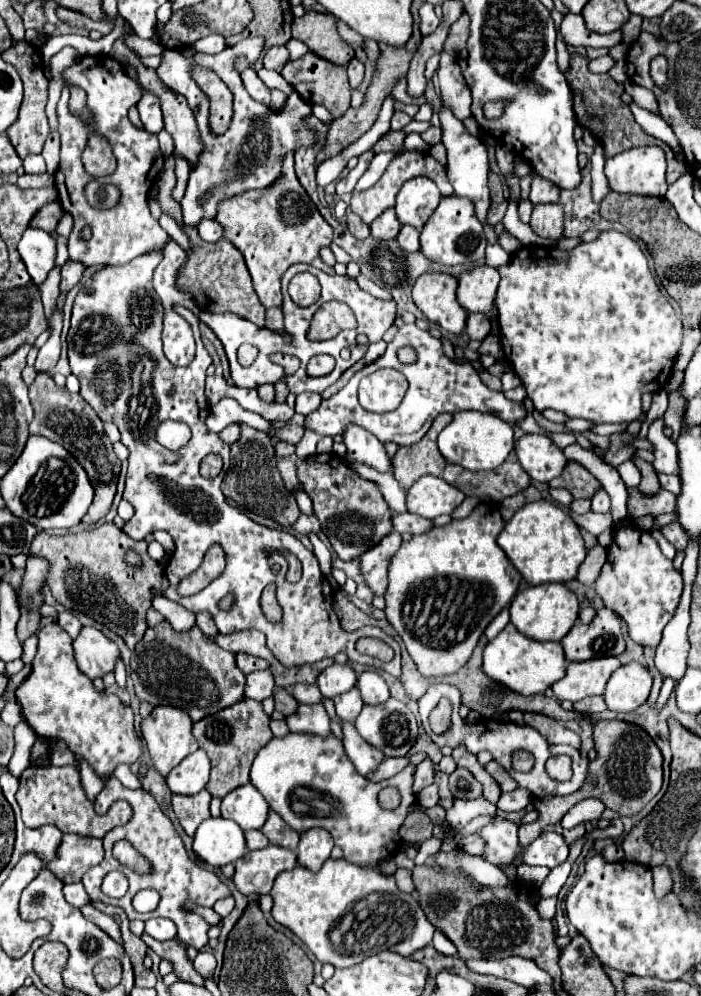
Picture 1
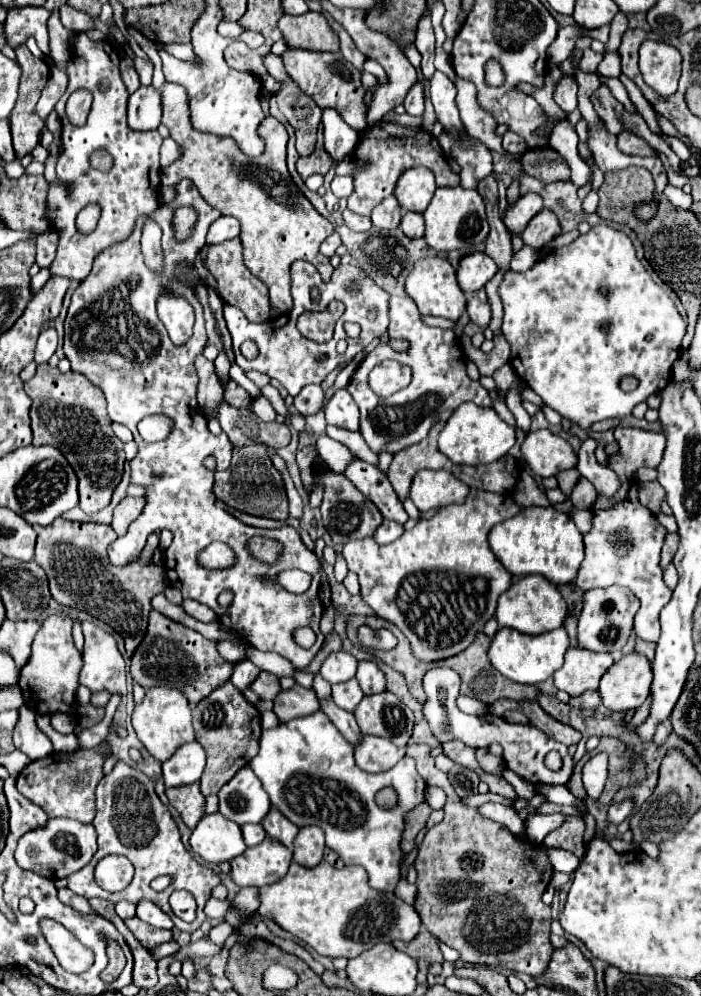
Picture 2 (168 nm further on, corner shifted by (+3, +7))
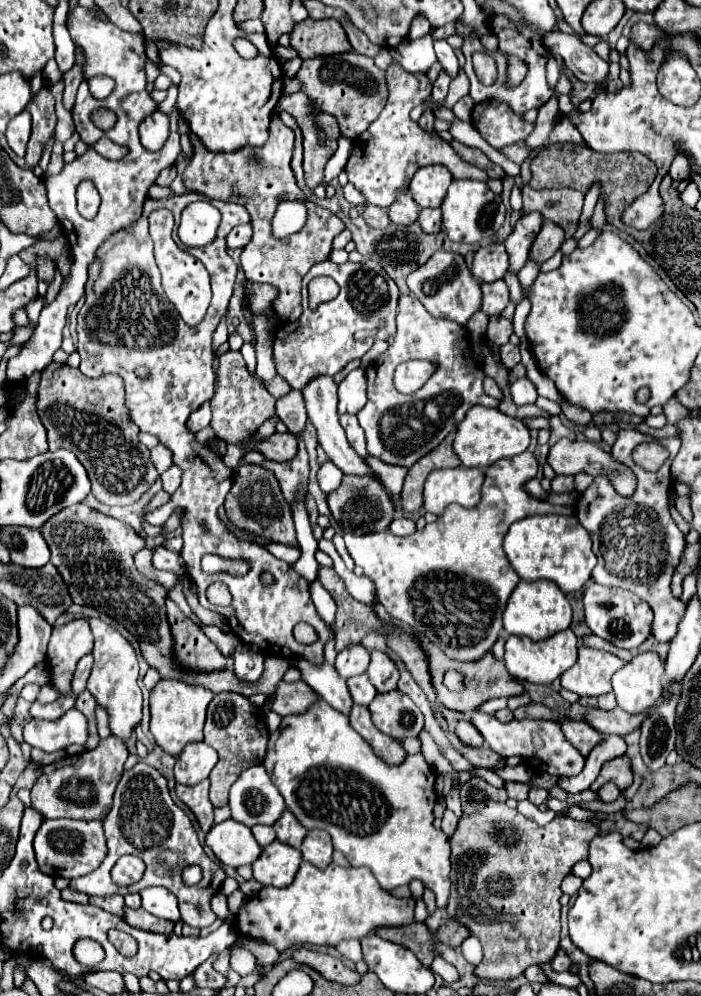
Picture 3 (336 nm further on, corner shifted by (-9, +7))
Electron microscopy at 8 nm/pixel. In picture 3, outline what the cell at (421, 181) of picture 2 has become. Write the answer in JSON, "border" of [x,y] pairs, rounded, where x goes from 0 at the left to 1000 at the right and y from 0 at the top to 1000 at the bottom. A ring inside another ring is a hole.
{"border":[[[609,166],[589,176],[583,184],[583,192],[601,208],[626,208],[635,200],[643,182],[646,176],[641,174],[638,168]]]}

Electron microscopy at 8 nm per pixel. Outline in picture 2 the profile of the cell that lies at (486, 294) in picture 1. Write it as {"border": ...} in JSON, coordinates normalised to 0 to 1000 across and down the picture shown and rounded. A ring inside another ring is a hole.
{"border":[[[695,254],[663,256],[652,268],[652,284],[660,294],[675,294],[692,288],[692,284],[709,274],[706,262]]]}

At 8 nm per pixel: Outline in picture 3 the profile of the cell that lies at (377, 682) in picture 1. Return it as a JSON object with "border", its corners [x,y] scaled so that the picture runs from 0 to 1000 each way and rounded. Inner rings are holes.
{"border":[[[529,654],[529,666],[524,672],[524,678],[529,682],[529,686],[535,688],[535,692],[541,696],[552,696],[552,694],[563,694],[566,692],[566,684],[569,684],[569,672],[566,668],[544,654]]]}

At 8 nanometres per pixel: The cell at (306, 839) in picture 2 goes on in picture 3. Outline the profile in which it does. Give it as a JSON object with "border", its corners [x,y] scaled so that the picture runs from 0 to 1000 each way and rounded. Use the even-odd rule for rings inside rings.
{"border":[[[441,834],[429,848],[429,856],[432,862],[441,864],[444,868],[464,872],[472,866],[472,856],[475,856],[472,838],[466,834]]]}

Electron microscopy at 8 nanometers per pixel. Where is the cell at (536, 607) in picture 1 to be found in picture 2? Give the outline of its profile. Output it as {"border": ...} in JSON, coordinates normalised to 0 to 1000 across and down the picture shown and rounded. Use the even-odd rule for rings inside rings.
{"border":[[[752,577],[732,583],[732,587],[712,599],[706,617],[709,617],[712,630],[729,630],[752,638],[772,638],[772,636],[803,630],[803,623],[809,619],[809,605],[800,593],[795,591],[795,587],[780,583],[780,579]]]}

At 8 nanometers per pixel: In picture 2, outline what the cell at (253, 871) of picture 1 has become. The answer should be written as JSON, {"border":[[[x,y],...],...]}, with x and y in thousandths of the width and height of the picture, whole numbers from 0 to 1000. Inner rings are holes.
{"border":[[[378,840],[369,848],[350,852],[330,864],[330,883],[341,891],[375,891],[398,885],[418,864],[415,852]]]}

